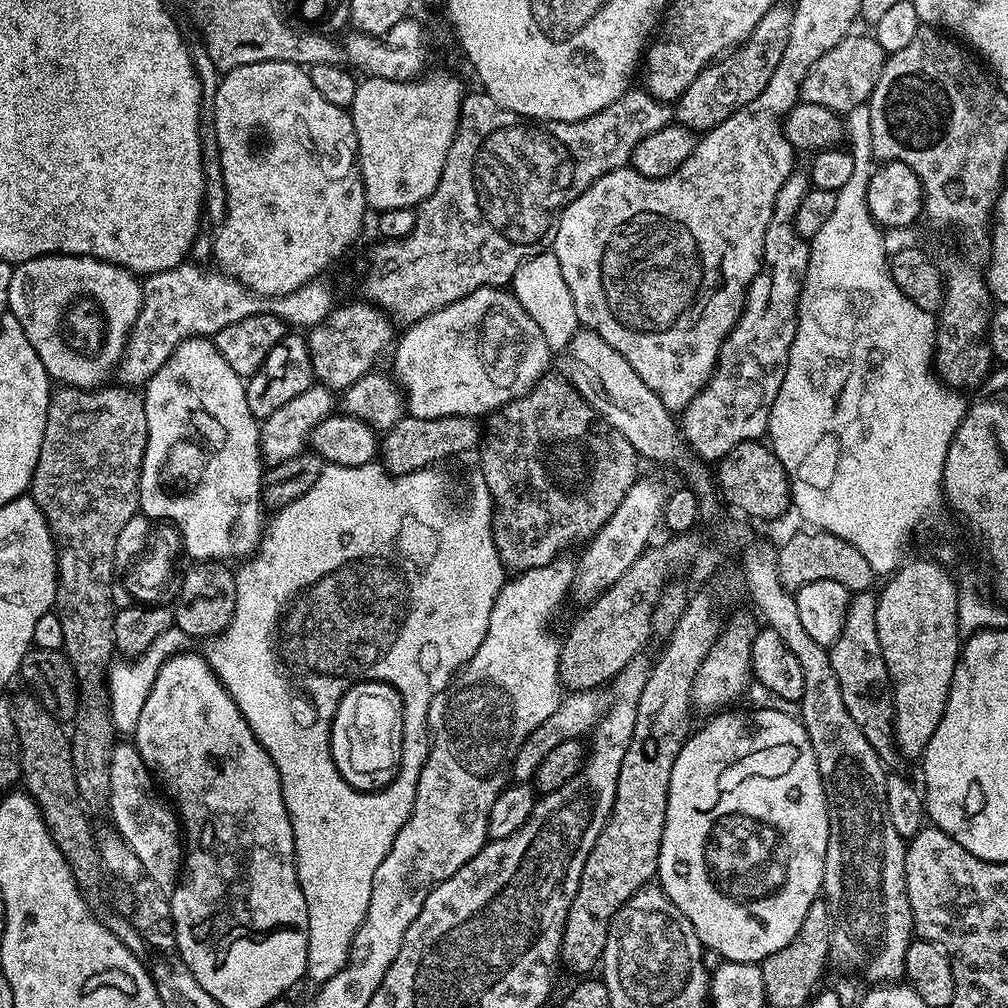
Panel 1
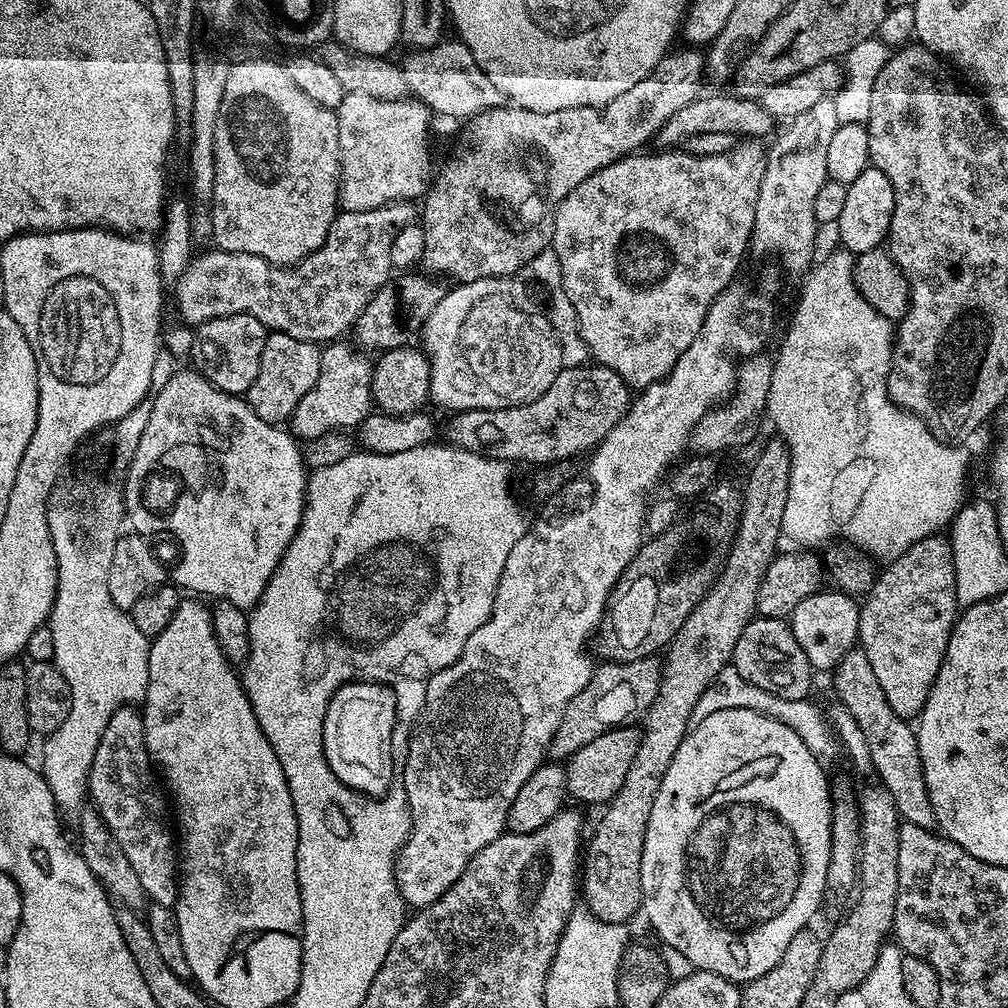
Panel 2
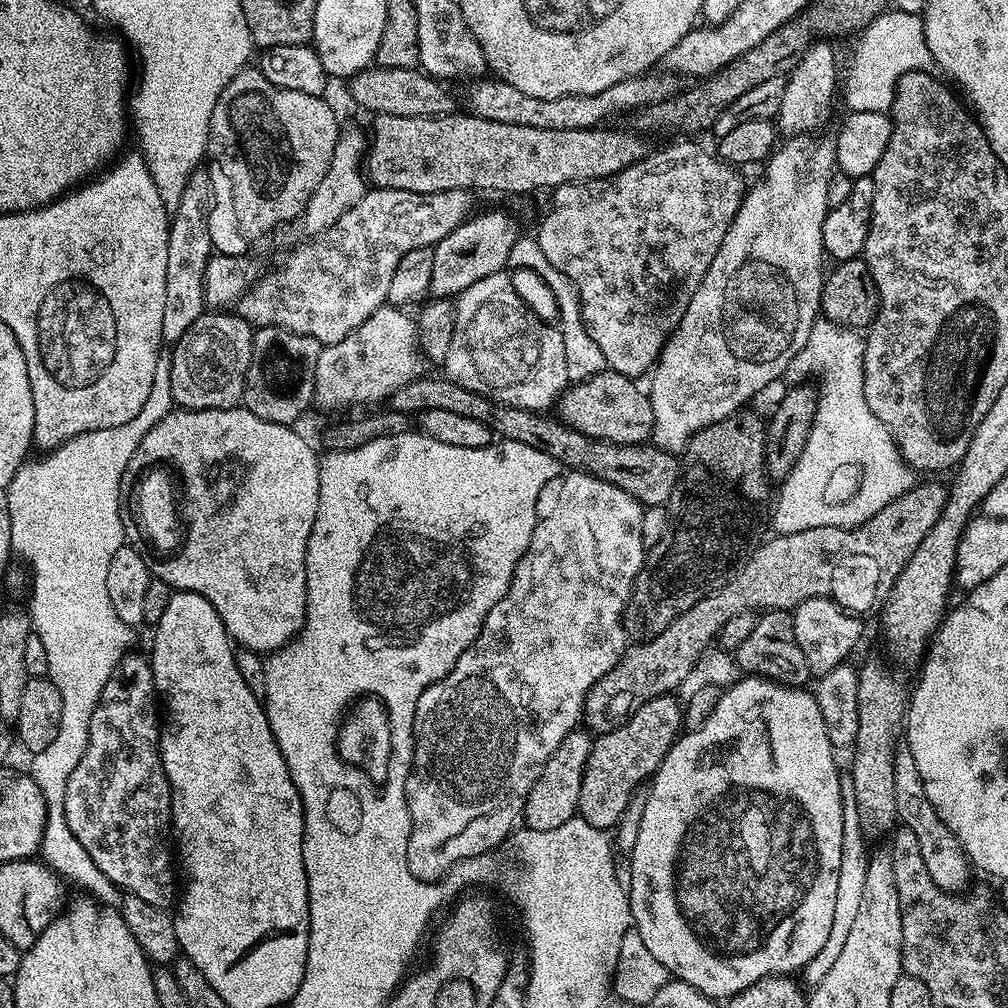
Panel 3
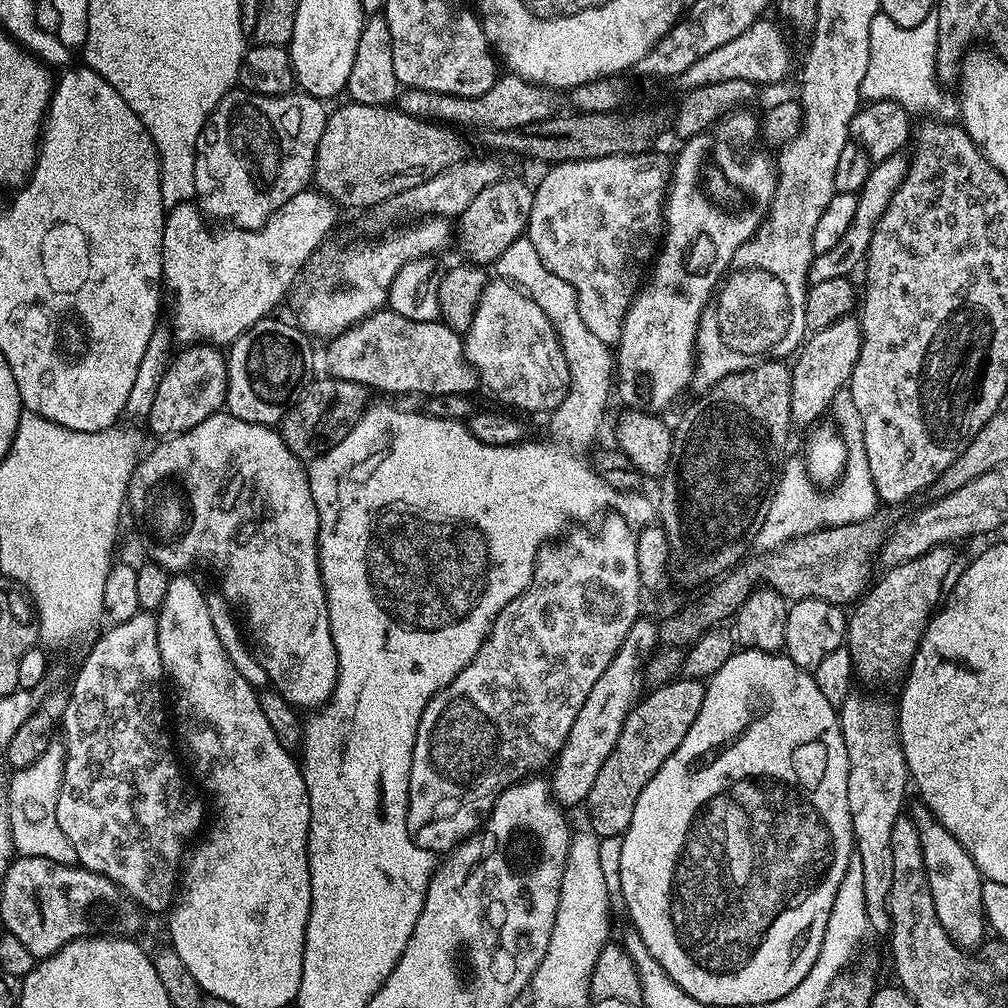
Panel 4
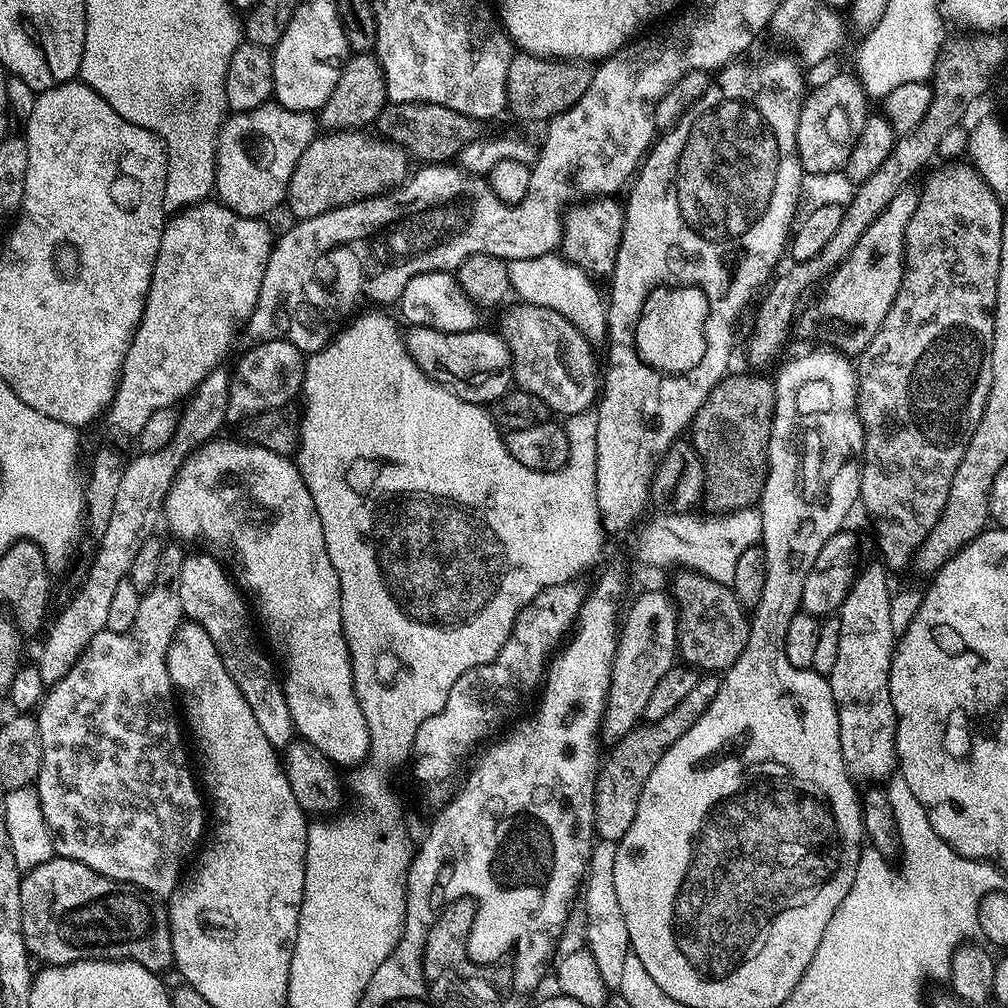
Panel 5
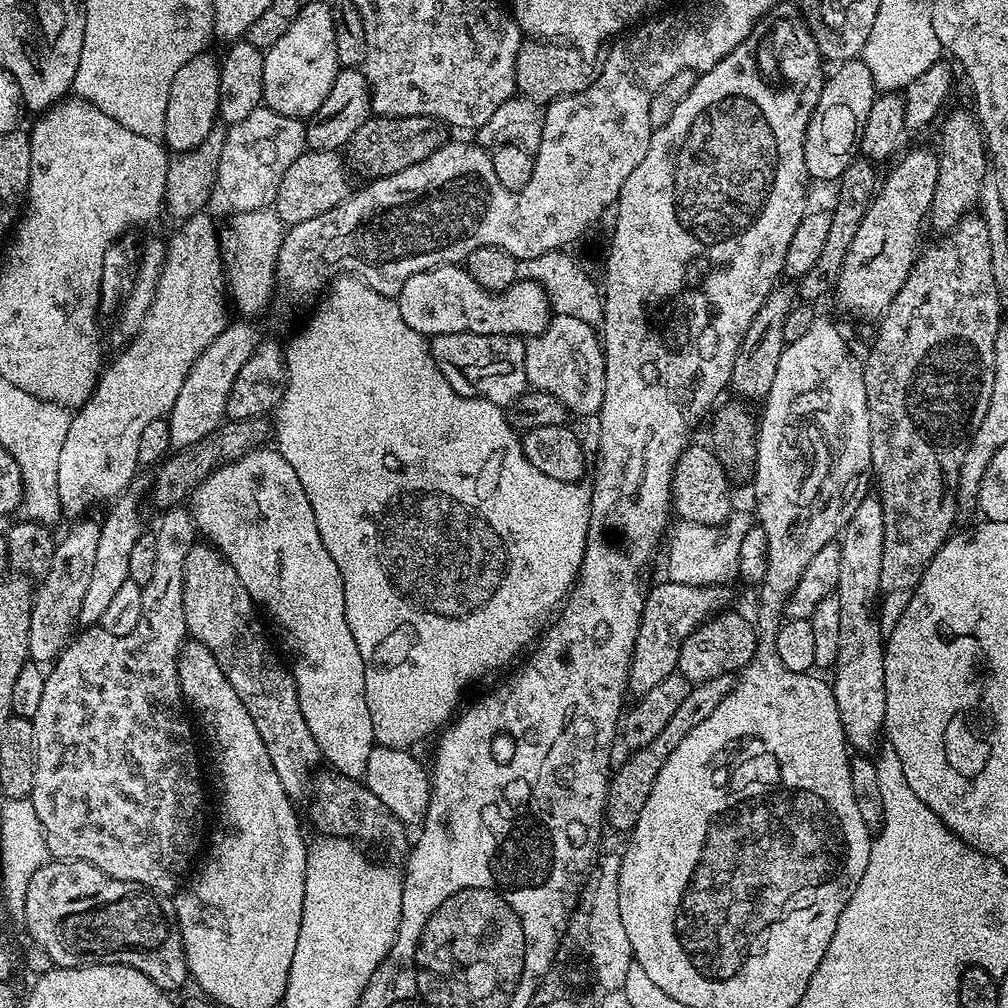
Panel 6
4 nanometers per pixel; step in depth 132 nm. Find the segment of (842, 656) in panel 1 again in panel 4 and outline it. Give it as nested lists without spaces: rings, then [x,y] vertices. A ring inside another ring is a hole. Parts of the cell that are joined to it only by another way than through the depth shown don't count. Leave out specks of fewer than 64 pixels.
[[[916,802],[916,805],[910,808],[910,815],[918,826],[918,838],[922,838],[922,858],[938,922],[942,922],[942,930],[946,930],[946,934],[959,948],[975,950],[986,940],[986,935],[984,936],[986,921],[982,902],[985,879],[980,875],[974,858],[966,854],[962,842],[958,842],[958,838],[954,838],[942,826],[942,822],[934,818],[929,808],[925,808],[923,803]]]

